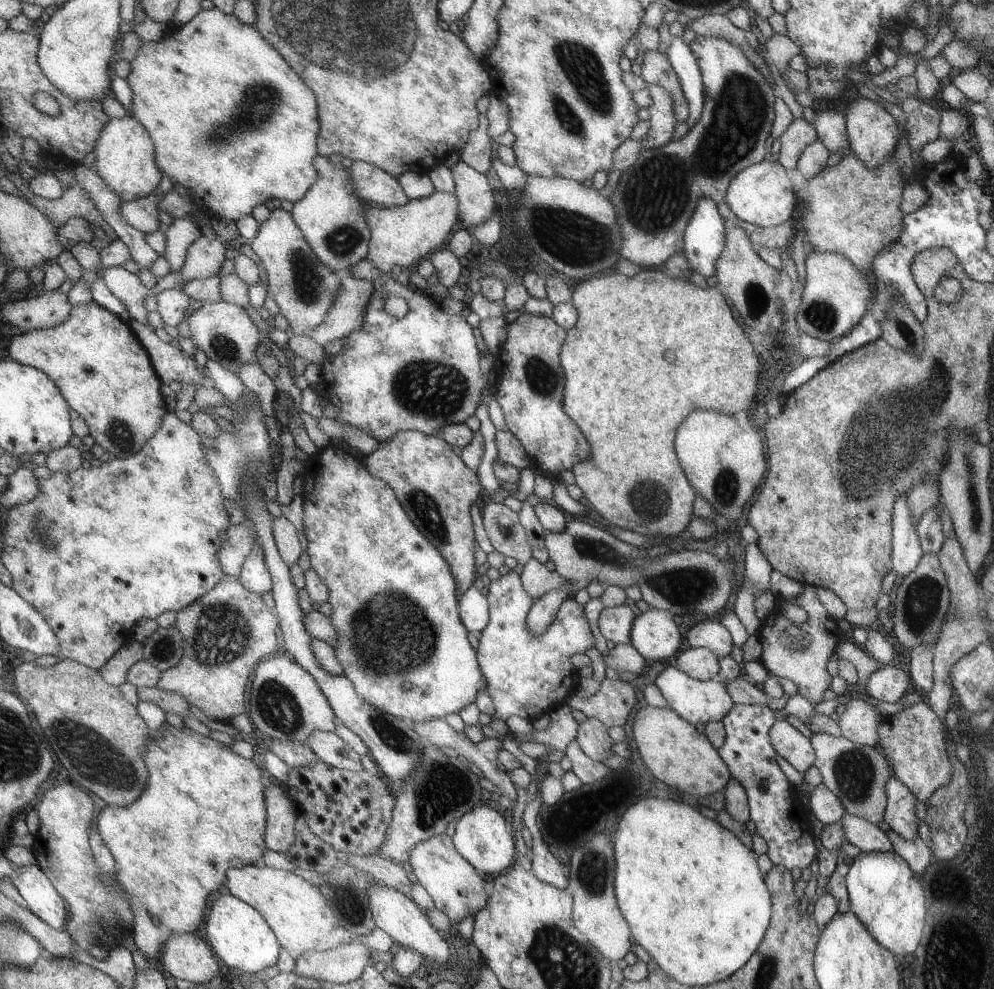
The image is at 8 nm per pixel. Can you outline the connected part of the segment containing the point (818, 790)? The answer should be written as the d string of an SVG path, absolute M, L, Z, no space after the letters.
M823 782L811 788L809 810L823 825L838 822L846 814L839 799Z

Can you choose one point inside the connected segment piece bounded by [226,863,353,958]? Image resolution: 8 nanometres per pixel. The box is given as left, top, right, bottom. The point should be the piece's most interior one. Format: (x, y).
(301, 917)

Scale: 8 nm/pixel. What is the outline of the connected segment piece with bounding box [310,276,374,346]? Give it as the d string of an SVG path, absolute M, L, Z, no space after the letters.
M352 276L343 278L334 306L328 310L324 322L310 332L312 339L324 346L362 328L366 306L370 302L373 289L373 282L368 280Z

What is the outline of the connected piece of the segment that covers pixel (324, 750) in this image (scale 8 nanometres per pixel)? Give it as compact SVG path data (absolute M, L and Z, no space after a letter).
M314 731L305 743L316 753L318 759L334 768L350 772L364 770L358 752L335 732Z

